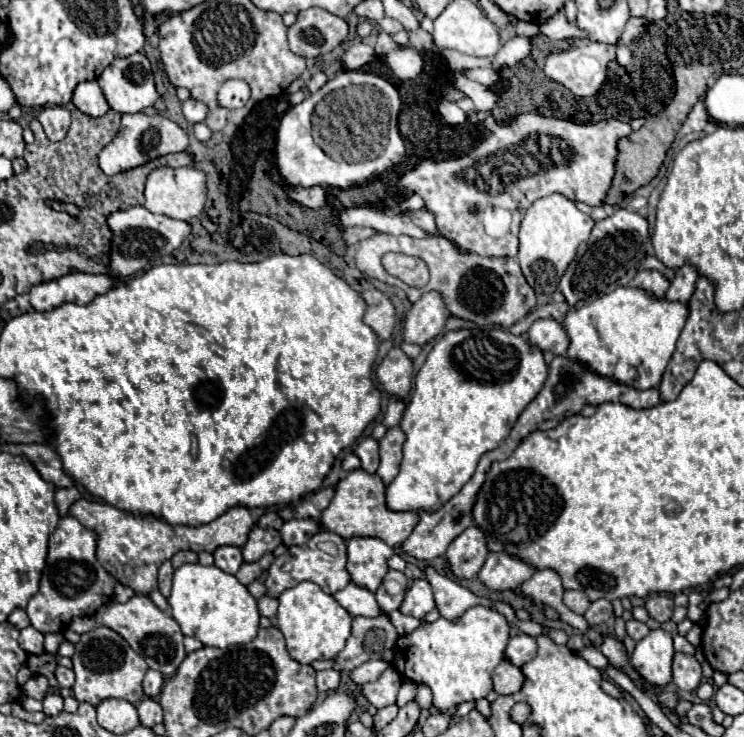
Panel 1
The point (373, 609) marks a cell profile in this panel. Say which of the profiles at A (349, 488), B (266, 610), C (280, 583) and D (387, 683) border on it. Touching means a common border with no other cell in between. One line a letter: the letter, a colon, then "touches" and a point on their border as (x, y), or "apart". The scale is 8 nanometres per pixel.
A: apart
B: apart
C: touches (341, 589)
D: apart

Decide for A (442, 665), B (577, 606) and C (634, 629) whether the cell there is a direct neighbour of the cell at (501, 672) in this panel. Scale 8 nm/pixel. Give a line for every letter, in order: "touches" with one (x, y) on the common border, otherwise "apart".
A: touches (492, 671)
B: apart
C: apart

